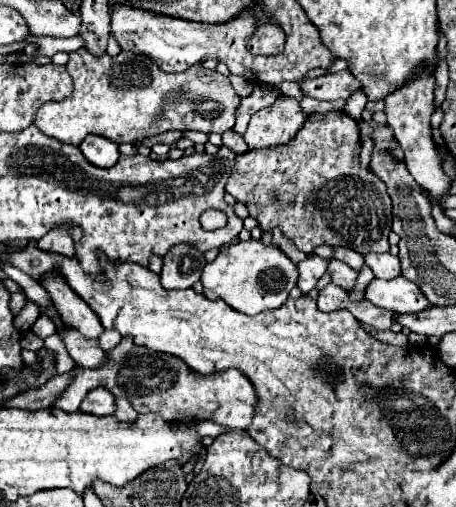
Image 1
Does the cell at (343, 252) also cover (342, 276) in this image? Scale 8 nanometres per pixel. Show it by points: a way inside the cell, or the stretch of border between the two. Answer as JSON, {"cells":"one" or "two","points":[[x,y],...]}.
{"cells":"two","points":[[334,256],[337,260],[343,261],[346,265],[348,265],[348,267],[351,267],[352,269],[355,269],[357,272],[359,272]]}

